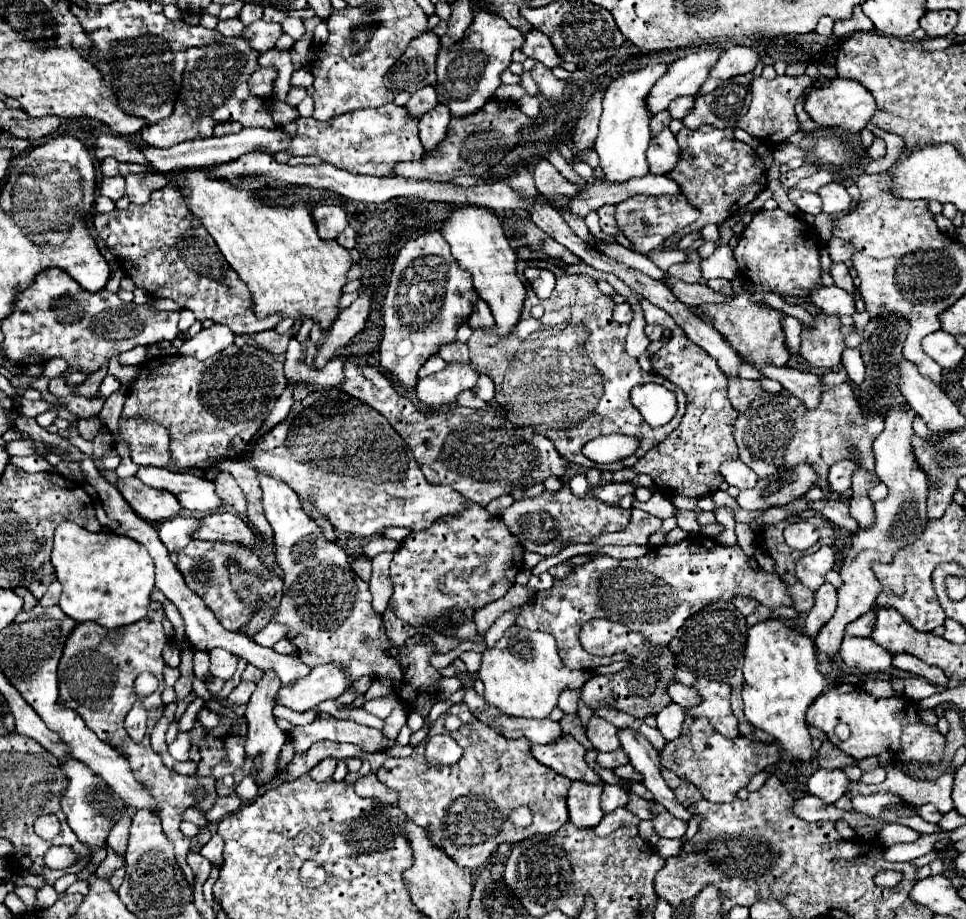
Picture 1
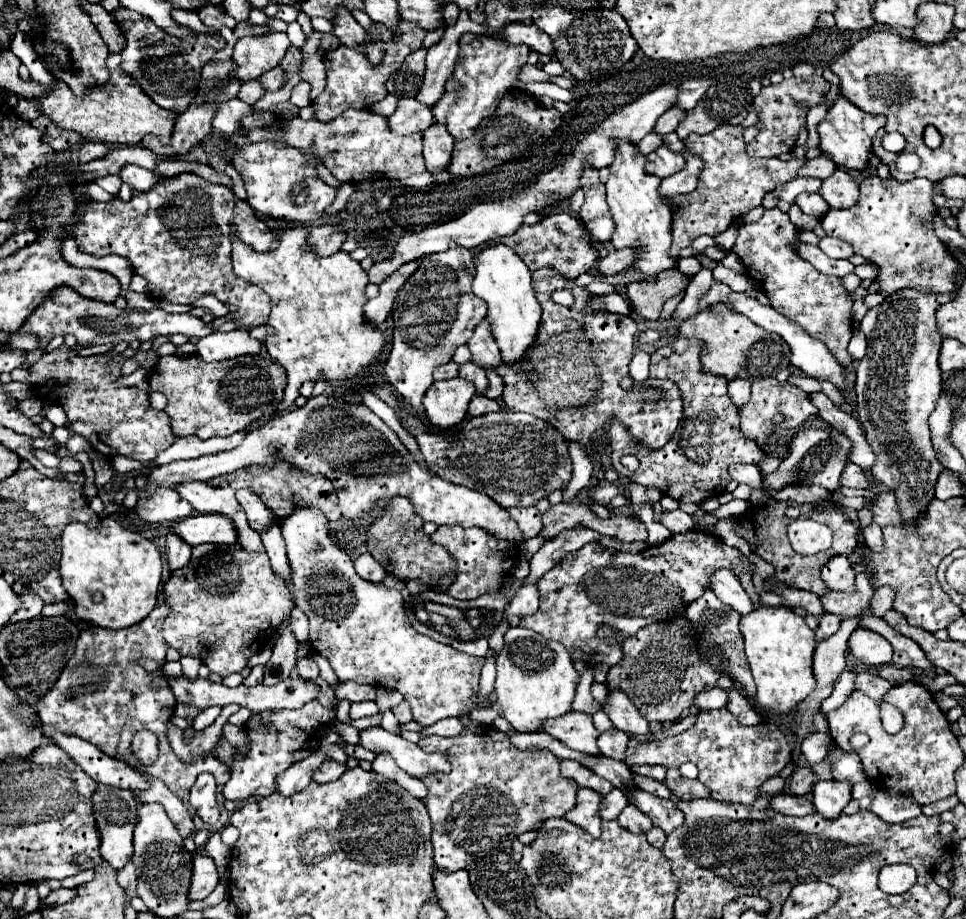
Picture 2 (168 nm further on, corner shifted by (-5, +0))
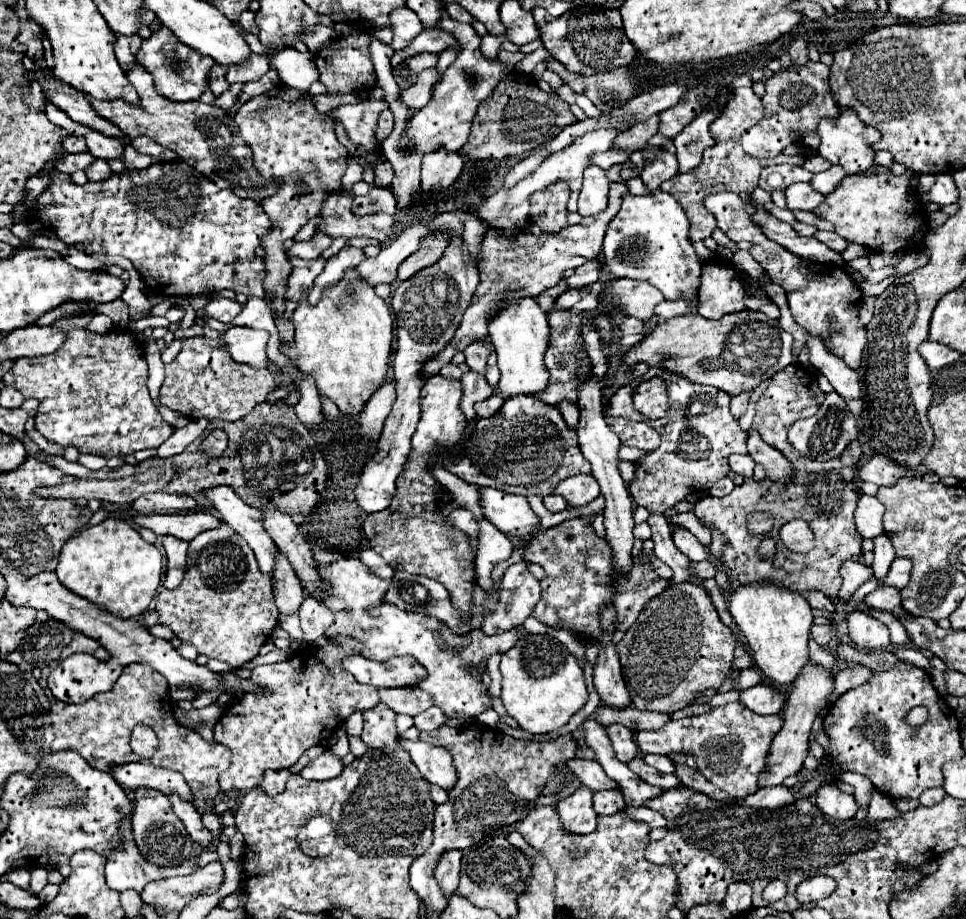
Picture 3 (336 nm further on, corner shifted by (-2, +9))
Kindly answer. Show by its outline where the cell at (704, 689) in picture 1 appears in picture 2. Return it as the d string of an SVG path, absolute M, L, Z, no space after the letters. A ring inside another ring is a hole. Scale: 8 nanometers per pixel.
M731 688L729 690L729 702L725 706L741 724L745 726L753 726L753 724L759 724L765 720L765 714L759 712L739 690Z

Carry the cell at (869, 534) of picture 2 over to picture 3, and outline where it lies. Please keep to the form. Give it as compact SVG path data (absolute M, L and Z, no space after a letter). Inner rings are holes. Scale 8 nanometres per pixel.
M884 533L878 535L878 537L874 537L872 541L874 541L874 563L872 563L872 571L874 571L874 575L878 579L882 579L882 577L886 577L888 567L896 559L896 553L894 553L894 547L890 545L890 539Z

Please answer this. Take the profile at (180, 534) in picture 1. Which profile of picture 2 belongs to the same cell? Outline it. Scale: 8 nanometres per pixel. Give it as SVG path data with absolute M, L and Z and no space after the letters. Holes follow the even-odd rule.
M169 532L165 546L167 546L167 562L169 562L169 570L171 572L175 572L179 568L185 568L189 564L191 546L185 544L177 534Z

